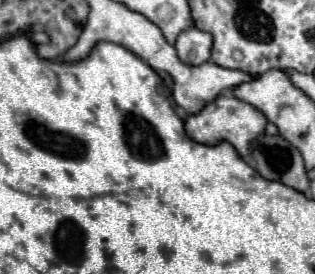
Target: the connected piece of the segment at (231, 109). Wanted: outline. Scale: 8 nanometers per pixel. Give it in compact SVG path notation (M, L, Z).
M232 94L218 96L214 102L206 104L202 112L192 114L186 120L186 132L192 140L196 140L200 144L208 144L208 146L228 142L236 148L236 152L242 158L246 158L252 152L252 144L260 134L264 134L264 128L266 128L266 118L262 118L262 112L254 110L254 106L242 102L240 98L236 98Z

